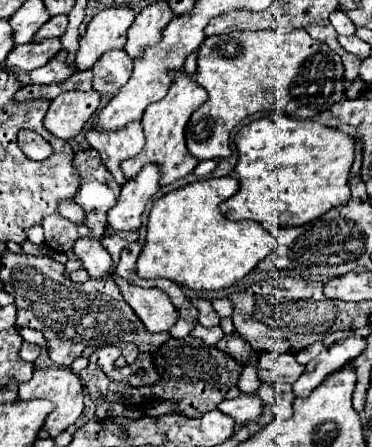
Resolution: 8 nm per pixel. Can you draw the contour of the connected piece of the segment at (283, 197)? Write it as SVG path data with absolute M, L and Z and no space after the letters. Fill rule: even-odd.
M274 114L246 124L236 136L236 144L238 164L234 174L240 190L220 204L220 212L228 220L302 226L350 200L348 174L354 162L354 140L344 132Z

